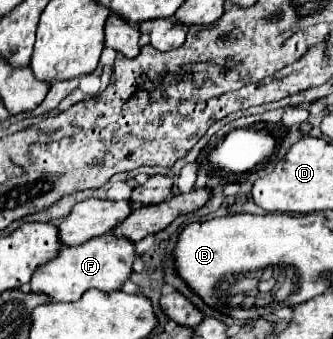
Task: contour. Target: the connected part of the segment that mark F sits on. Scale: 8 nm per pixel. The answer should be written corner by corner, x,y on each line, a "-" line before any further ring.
109,232
85,244
67,246
61,250
61,254
57,254
57,258
53,258
53,262
45,262
45,266
39,266
37,274
33,274
31,278
31,292
45,294
57,302
75,302
89,288
113,292
119,290
119,286
131,276
135,260
135,244
127,238
117,238

